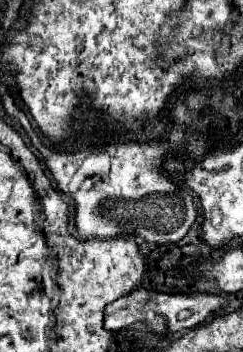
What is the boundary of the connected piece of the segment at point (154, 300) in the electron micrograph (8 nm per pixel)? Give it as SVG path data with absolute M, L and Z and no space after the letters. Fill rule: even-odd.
M139 288L137 292L131 292L129 296L123 296L121 300L115 300L113 304L109 304L109 308L105 310L105 328L117 332L117 330L123 330L123 328L129 328L129 326L141 322L153 334L165 332L165 324L167 324L167 328L171 326L171 332L177 332L183 328L199 326L201 322L205 322L213 312L217 312L223 306L227 306L227 300L217 294L207 294L207 292L157 294L153 290Z

